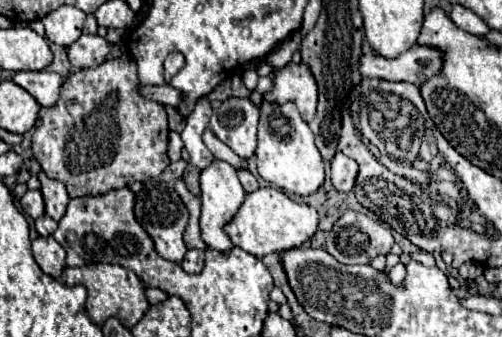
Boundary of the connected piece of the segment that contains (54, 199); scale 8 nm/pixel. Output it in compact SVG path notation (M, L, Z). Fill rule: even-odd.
M40 170L38 177L41 177L41 193L45 199L45 213L49 217L53 217L55 221L59 221L63 217L63 211L67 209L67 203L69 203L67 189L61 181L49 179L43 170Z

